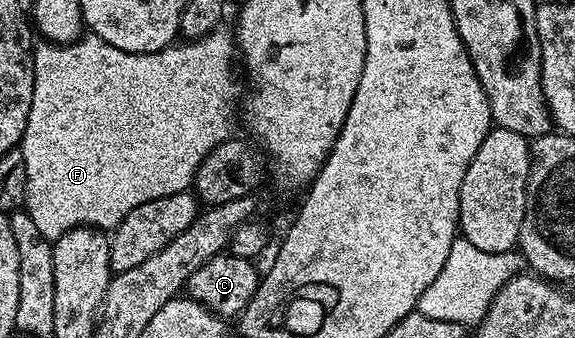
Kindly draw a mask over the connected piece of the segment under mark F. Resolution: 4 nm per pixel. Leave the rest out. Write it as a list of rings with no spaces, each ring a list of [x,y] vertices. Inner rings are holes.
[[[216,29],[208,33],[208,35],[202,35],[199,39],[194,41],[179,41],[174,45],[167,47],[164,51],[158,51],[157,53],[125,53],[125,49],[117,49],[113,45],[109,45],[103,39],[100,39],[98,35],[90,33],[84,34],[73,43],[51,43],[40,42],[35,47],[35,76],[33,77],[33,105],[29,109],[29,117],[27,118],[27,124],[25,125],[25,133],[21,140],[21,150],[25,161],[25,177],[27,178],[27,195],[25,202],[26,213],[33,219],[34,224],[37,225],[38,232],[41,233],[41,237],[54,241],[61,238],[65,233],[69,233],[74,227],[94,227],[103,229],[114,229],[119,226],[125,217],[129,217],[129,213],[133,213],[133,209],[137,209],[137,205],[145,205],[145,201],[157,201],[157,197],[169,197],[173,193],[181,193],[188,190],[194,184],[195,174],[197,169],[201,165],[201,161],[205,161],[205,157],[209,157],[209,153],[213,149],[217,149],[217,145],[221,145],[225,140],[232,138],[233,132],[231,131],[237,127],[237,99],[235,103],[235,94],[238,93],[239,87],[235,84],[235,63],[237,67],[237,48],[235,41],[230,30],[223,31],[224,29]]]

